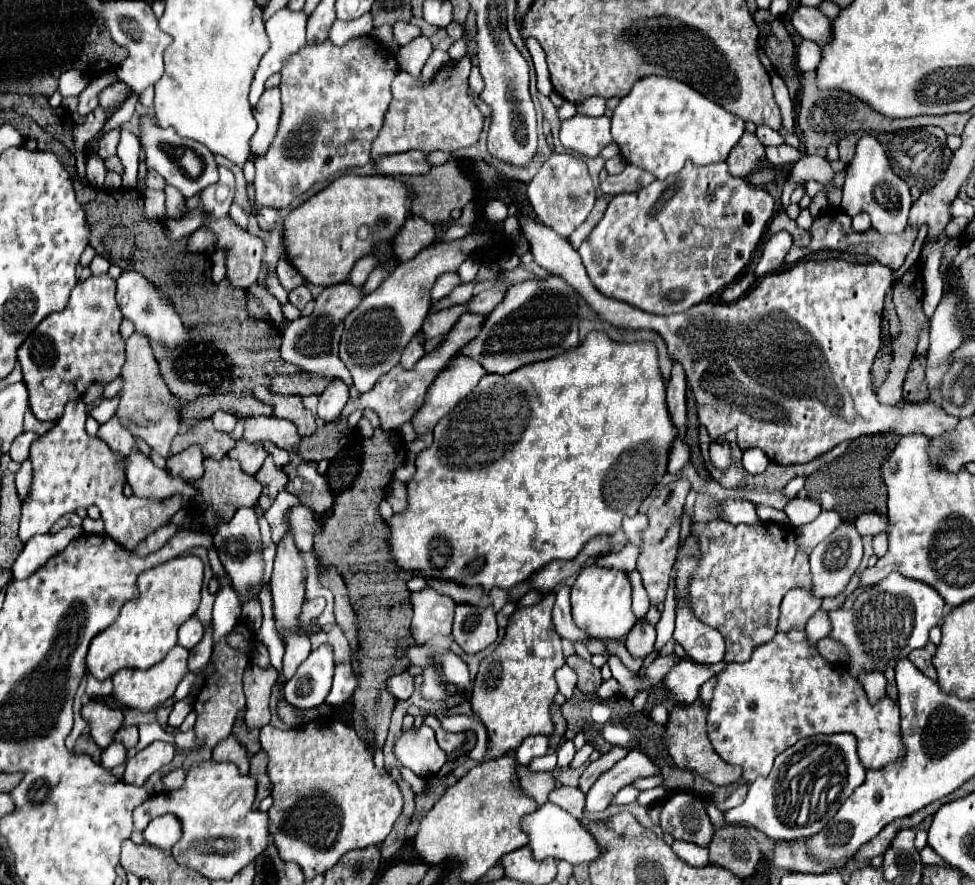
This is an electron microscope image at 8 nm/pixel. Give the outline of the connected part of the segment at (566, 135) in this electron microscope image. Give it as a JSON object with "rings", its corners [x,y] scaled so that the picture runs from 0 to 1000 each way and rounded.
{"rings":[[[591,130],[587,134],[581,134],[576,137],[574,159],[585,171],[591,171],[601,177],[611,177],[622,164],[630,159],[626,150],[626,134],[619,130]]]}

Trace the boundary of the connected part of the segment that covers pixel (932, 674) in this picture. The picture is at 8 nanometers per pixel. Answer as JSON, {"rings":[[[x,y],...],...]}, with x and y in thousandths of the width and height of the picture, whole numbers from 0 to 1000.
{"rings":[[[950,727],[946,733],[939,733],[937,738],[933,738],[931,740],[931,745],[950,763],[950,765],[954,765],[956,769],[960,769],[962,765],[960,765],[960,756],[958,756],[958,751],[956,751],[956,742],[958,742],[958,738],[960,738],[960,729],[958,727]]]}

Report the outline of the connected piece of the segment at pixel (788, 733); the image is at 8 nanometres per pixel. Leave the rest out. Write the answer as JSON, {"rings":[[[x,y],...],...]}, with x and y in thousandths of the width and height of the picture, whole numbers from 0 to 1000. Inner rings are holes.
{"rings":[[[810,711],[808,715],[798,713],[792,724],[788,724],[788,727],[779,729],[777,733],[773,733],[769,747],[765,747],[765,749],[749,749],[749,751],[745,751],[743,758],[738,758],[738,760],[734,763],[732,788],[730,788],[728,799],[726,799],[726,833],[728,833],[728,840],[730,840],[732,849],[734,849],[745,862],[749,862],[749,864],[759,864],[759,867],[761,867],[761,871],[763,871],[763,876],[761,876],[763,882],[761,882],[761,885],[769,887],[775,878],[786,878],[786,876],[790,873],[790,869],[792,869],[792,862],[794,862],[796,853],[800,853],[804,846],[812,844],[818,835],[831,833],[831,831],[839,831],[839,828],[872,828],[872,831],[876,831],[876,833],[878,833],[878,840],[880,840],[880,853],[882,853],[882,860],[884,860],[886,869],[905,869],[905,867],[909,867],[909,864],[913,864],[913,862],[917,862],[917,860],[923,860],[923,858],[929,853],[929,844],[927,844],[927,840],[925,840],[925,835],[923,835],[923,799],[921,799],[921,792],[915,792],[911,785],[907,785],[898,797],[894,797],[894,794],[890,792],[890,785],[888,785],[886,776],[880,772],[880,767],[876,767],[872,760],[868,760],[868,756],[866,756],[864,751],[855,751],[855,749],[847,747],[847,745],[839,738],[837,729],[829,724],[825,711]]]}

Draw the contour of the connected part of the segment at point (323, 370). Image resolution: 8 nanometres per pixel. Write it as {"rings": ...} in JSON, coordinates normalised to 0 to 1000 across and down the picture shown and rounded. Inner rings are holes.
{"rings":[[[347,320],[341,324],[334,324],[324,338],[324,347],[318,358],[308,358],[304,363],[297,363],[287,374],[289,388],[287,388],[287,403],[293,410],[302,410],[312,421],[324,421],[324,424],[338,424],[349,426],[359,435],[359,419],[355,412],[351,412],[347,403],[347,385],[353,369],[353,358],[373,338],[369,324],[363,324],[359,320]]]}

